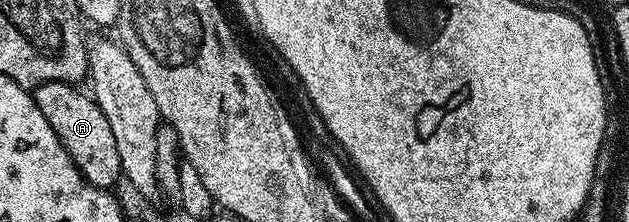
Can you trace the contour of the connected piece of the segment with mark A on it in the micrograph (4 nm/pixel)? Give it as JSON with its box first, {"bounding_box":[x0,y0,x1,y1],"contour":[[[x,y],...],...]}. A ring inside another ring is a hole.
{"bounding_box":[32,81,122,190],"contour":[[[52,81],[46,85],[38,85],[32,90],[39,111],[43,111],[43,119],[51,123],[51,131],[59,135],[59,143],[71,155],[75,167],[85,178],[98,185],[100,189],[112,190],[113,184],[122,180],[119,151],[115,148],[115,135],[107,123],[107,115],[99,111],[97,102],[88,92],[85,93],[76,84],[67,81]]]}

